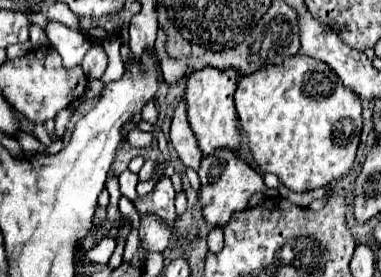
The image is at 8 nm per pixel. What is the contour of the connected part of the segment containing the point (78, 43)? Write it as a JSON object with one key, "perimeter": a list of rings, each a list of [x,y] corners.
{"perimeter":[[[52,20],[46,22],[44,30],[46,30],[46,36],[48,36],[52,48],[56,48],[58,54],[62,56],[66,68],[74,68],[82,62],[84,54],[90,48],[88,38],[84,38],[80,32],[68,28],[60,22],[52,22]]]}

